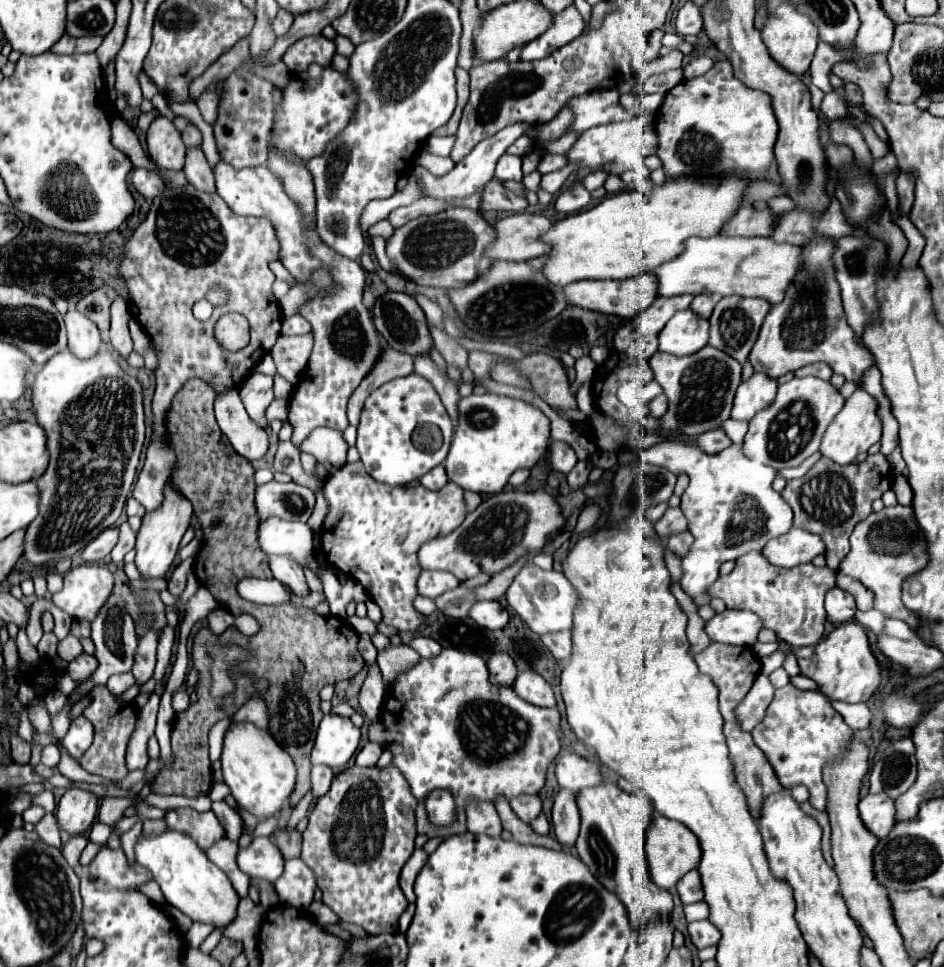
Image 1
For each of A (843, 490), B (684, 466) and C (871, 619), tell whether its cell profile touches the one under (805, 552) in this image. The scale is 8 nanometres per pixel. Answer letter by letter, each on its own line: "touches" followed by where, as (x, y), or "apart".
A: touches (813, 533)
B: touches (775, 537)
C: apart

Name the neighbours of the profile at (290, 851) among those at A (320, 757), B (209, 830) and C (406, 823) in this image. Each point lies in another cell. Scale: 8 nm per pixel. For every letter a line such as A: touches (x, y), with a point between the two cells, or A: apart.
A: apart
B: apart
C: touches (301, 844)

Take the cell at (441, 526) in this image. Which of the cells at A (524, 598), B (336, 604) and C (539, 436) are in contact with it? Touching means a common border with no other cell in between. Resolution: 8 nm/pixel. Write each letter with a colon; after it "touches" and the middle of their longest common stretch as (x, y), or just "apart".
A: apart
B: touches (361, 585)
C: touches (457, 485)

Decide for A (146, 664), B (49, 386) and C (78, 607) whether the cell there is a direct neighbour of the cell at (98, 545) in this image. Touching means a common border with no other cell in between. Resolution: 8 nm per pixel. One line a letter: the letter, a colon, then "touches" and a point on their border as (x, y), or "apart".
A: apart
B: touches (95, 536)
C: touches (90, 563)

